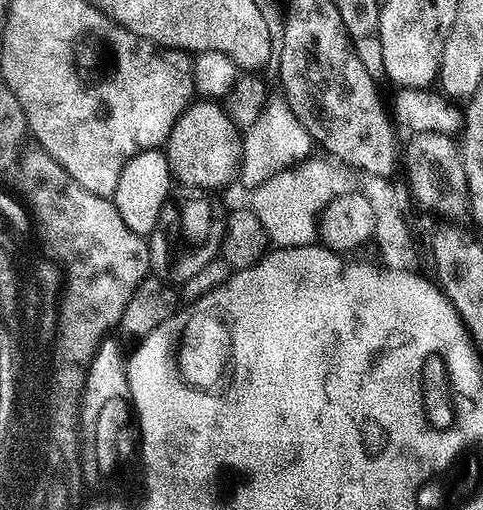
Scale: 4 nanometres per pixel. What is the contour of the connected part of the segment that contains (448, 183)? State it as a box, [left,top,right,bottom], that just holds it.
[404,131,467,211]

